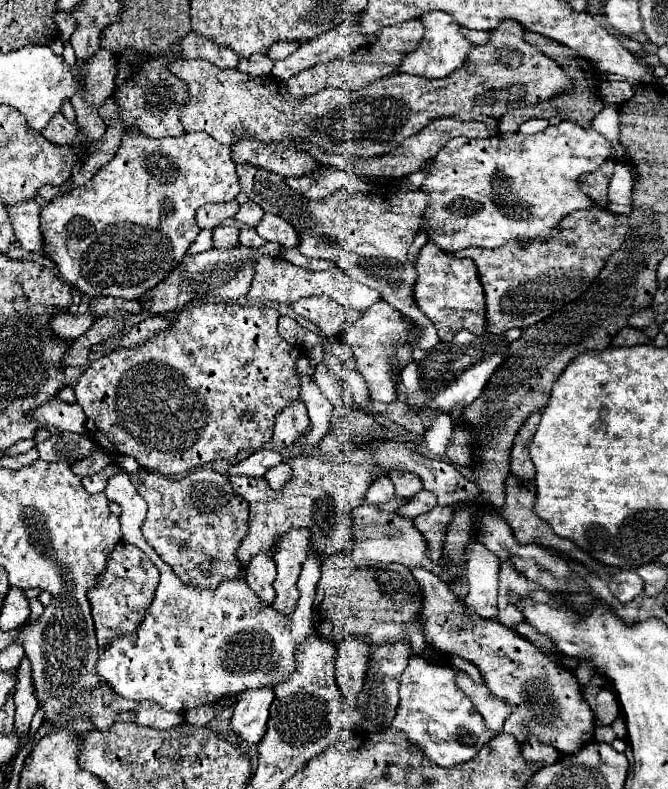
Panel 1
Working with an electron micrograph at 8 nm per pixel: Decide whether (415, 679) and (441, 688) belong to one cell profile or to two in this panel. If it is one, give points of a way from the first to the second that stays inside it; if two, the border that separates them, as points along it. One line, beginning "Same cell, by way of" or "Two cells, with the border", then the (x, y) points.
Same cell, by way of (416, 678)

